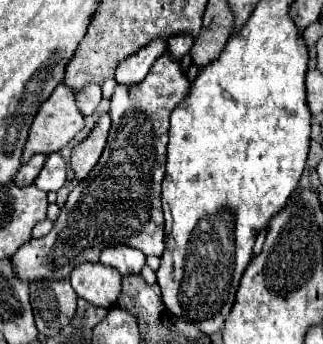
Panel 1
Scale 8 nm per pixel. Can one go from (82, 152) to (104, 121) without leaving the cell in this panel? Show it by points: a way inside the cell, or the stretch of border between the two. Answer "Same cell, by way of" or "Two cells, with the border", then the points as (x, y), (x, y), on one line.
Same cell, by way of (100, 140)

